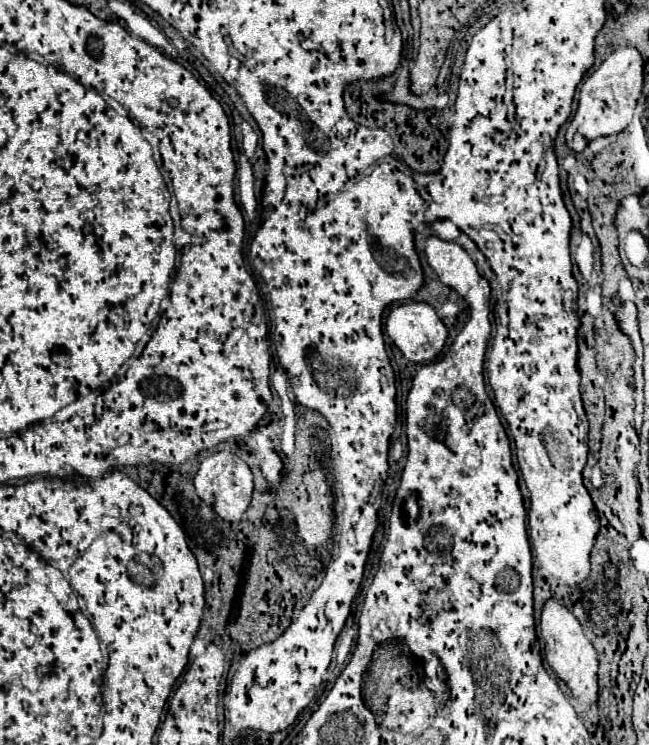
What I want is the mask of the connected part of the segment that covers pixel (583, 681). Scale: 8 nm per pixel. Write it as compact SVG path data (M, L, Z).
M549 599L543 603L541 609L541 623L539 623L541 638L545 644L543 655L555 675L567 683L571 693L583 703L595 703L597 699L597 651L587 641L581 623L573 617L573 613L563 607L561 603Z

